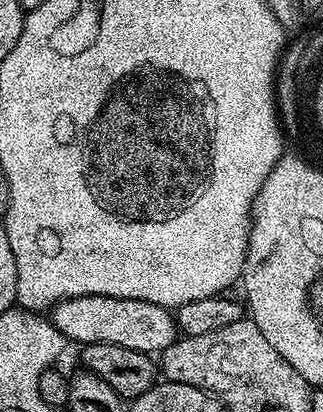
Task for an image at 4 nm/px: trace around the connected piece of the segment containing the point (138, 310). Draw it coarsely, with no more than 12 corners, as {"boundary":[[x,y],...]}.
{"boundary":[[105,295],[63,299],[54,326],[77,345],[155,356],[178,338],[162,305]]}

